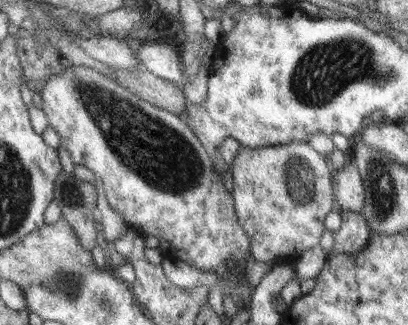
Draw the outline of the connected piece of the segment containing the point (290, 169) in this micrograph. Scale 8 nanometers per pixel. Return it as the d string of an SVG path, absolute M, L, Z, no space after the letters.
M307 142L257 149L241 147L229 169L229 186L237 220L249 238L255 261L282 259L292 265L298 257L321 241L325 217L333 209L331 169L325 157Z

